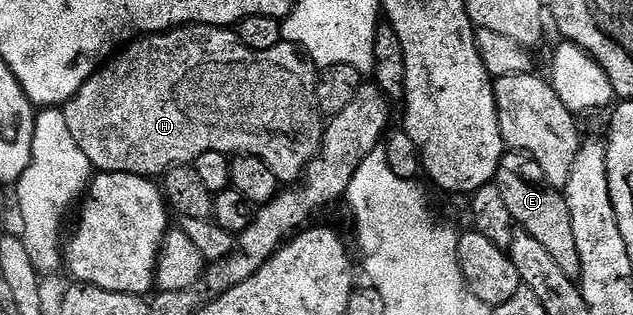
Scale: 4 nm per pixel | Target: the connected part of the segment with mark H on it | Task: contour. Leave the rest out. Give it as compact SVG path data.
M192 24L173 28L169 32L144 34L130 41L122 51L112 55L98 72L94 72L85 82L85 86L77 90L75 97L68 104L62 105L61 110L65 114L65 126L69 126L69 134L73 134L77 146L81 146L85 158L89 158L92 169L99 172L124 172L159 178L170 168L176 168L182 164L194 165L196 158L201 154L225 152L236 156L261 158L261 162L265 162L271 167L273 174L277 174L280 185L291 186L302 177L303 169L319 153L319 148L323 144L325 117L315 100L316 83L316 65L294 44L281 42L273 46L273 50L249 50L249 46L239 41L238 31L230 27L214 28L211 24Z

